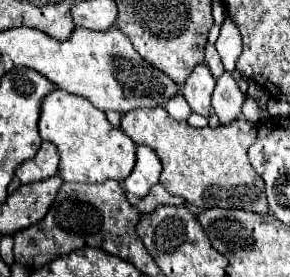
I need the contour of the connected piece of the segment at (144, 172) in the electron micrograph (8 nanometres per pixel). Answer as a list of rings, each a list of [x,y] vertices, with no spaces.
[[[139,145],[135,169],[131,171],[131,175],[127,179],[123,179],[123,185],[129,193],[133,193],[137,197],[145,197],[149,193],[149,189],[155,183],[159,183],[159,175],[161,175],[161,161],[157,159],[155,151]]]

